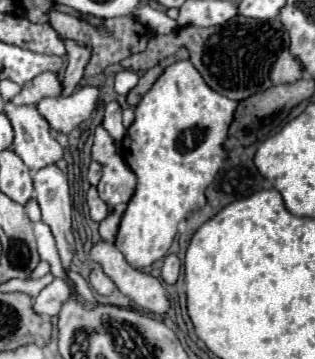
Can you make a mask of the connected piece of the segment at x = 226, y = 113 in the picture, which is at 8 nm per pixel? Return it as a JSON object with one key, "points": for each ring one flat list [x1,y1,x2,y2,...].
{"points":[[189,60,171,64,159,76,159,80,153,84,153,88,141,98,141,102,135,108,135,120,129,126,129,130,123,138,123,146,121,146,125,162,137,176,135,194,127,204,127,212,121,220,117,240,115,240,115,246,121,250,121,254,125,256,129,266,145,268,145,266,151,266,153,262,161,260,167,254,167,250,177,234,179,222,185,220,187,214,205,206,205,202,207,202,205,190,213,182,213,178,217,176,219,168,223,166,223,162,227,158,225,140,227,140,229,124,233,122,233,112,235,112,237,104,239,102,213,92]]}

